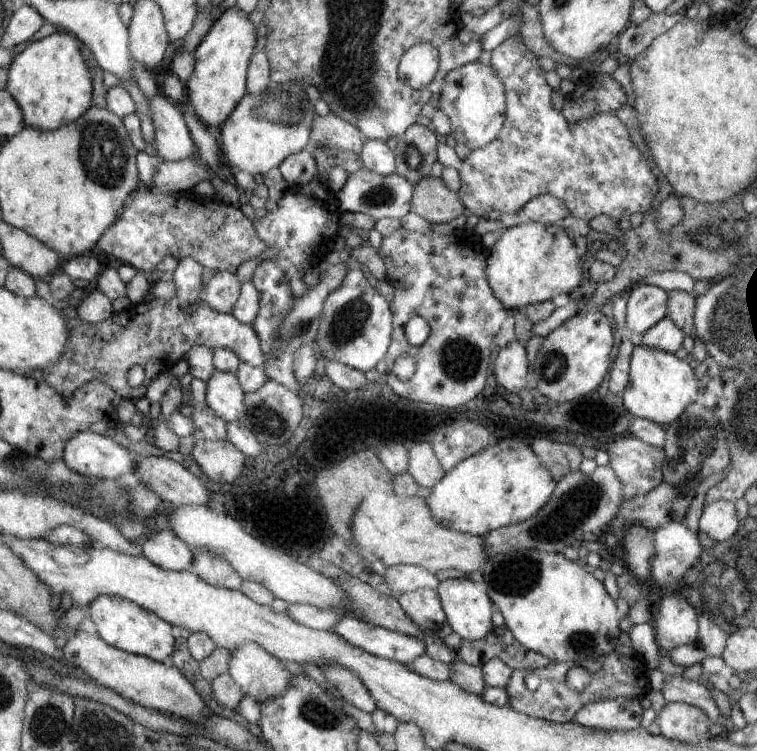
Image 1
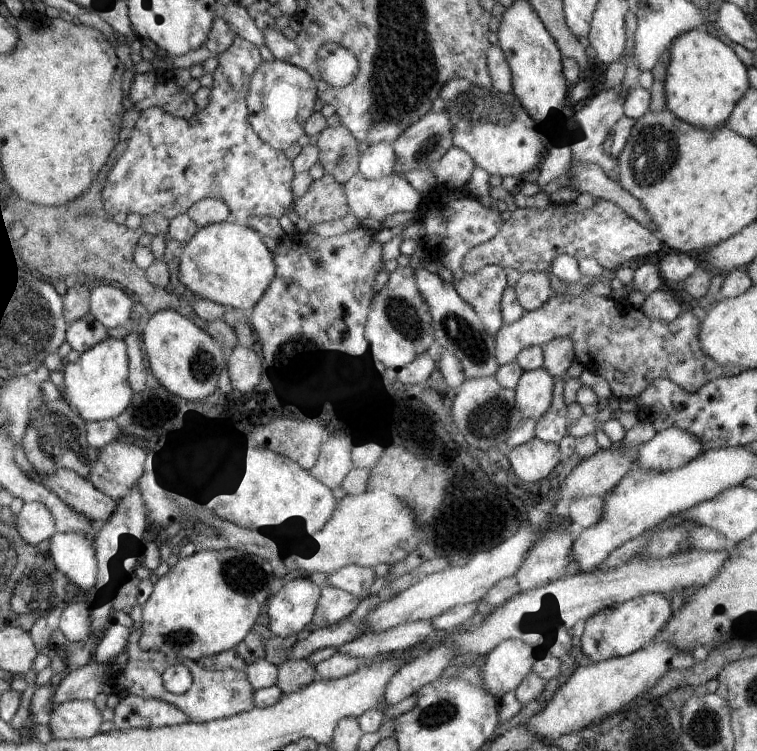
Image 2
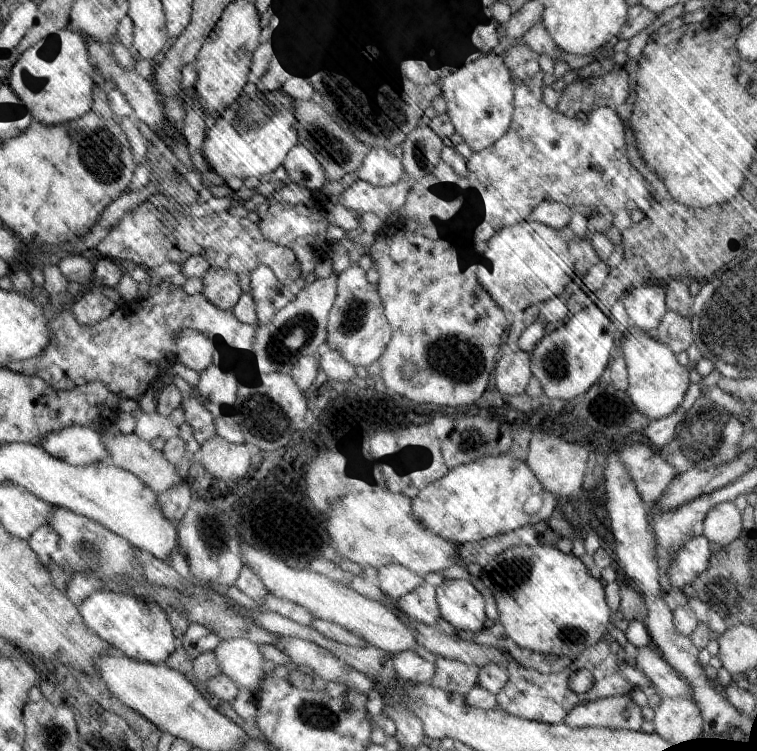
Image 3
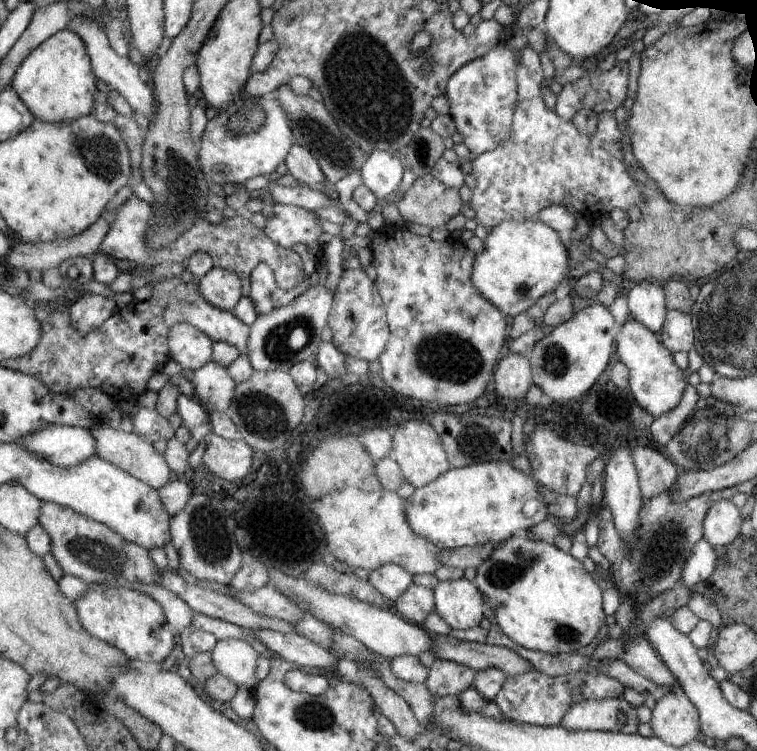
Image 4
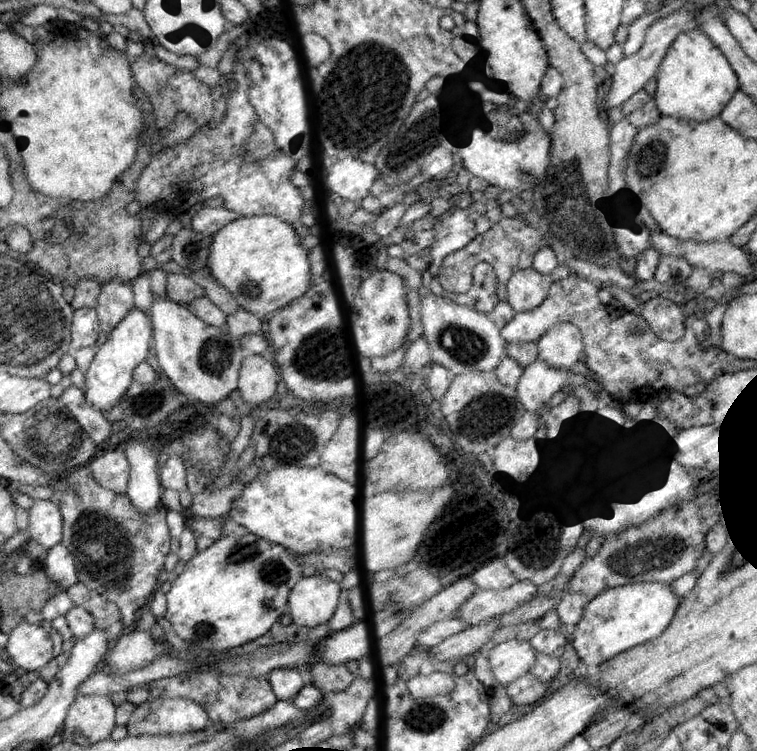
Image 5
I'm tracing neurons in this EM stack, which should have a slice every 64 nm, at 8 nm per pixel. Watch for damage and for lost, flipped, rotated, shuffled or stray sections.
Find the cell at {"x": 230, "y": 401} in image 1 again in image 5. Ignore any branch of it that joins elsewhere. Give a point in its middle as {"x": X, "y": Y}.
{"x": 537, "y": 383}

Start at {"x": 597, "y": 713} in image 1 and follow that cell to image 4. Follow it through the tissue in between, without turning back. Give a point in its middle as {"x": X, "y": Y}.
{"x": 615, "y": 715}

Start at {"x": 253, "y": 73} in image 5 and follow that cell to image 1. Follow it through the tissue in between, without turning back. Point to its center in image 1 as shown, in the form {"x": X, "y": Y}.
{"x": 473, "y": 97}

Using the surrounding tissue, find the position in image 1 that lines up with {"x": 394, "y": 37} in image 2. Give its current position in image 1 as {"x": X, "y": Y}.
{"x": 362, "y": 37}

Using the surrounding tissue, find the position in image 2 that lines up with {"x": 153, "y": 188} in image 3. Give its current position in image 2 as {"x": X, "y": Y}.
{"x": 603, "y": 188}

